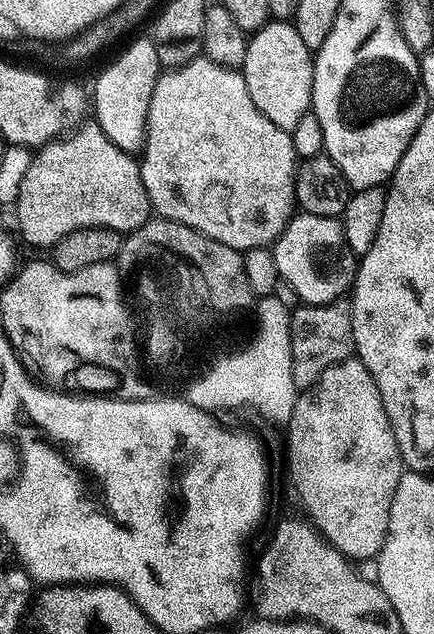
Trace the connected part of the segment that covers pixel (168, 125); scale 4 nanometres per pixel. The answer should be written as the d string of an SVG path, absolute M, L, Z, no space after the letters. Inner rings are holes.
M203 54L188 61L179 67L172 67L160 75L157 86L153 90L153 98L149 102L149 114L147 115L147 137L143 143L139 169L141 178L145 182L145 190L151 199L152 209L158 215L169 218L173 222L181 222L217 242L225 242L225 246L233 246L240 250L248 248L266 248L274 245L293 213L296 211L295 203L295 170L297 157L293 150L291 133L281 130L281 126L273 126L257 106L253 106L253 98L249 98L249 86L245 86L245 78L242 71L219 65L213 60L208 60Z

